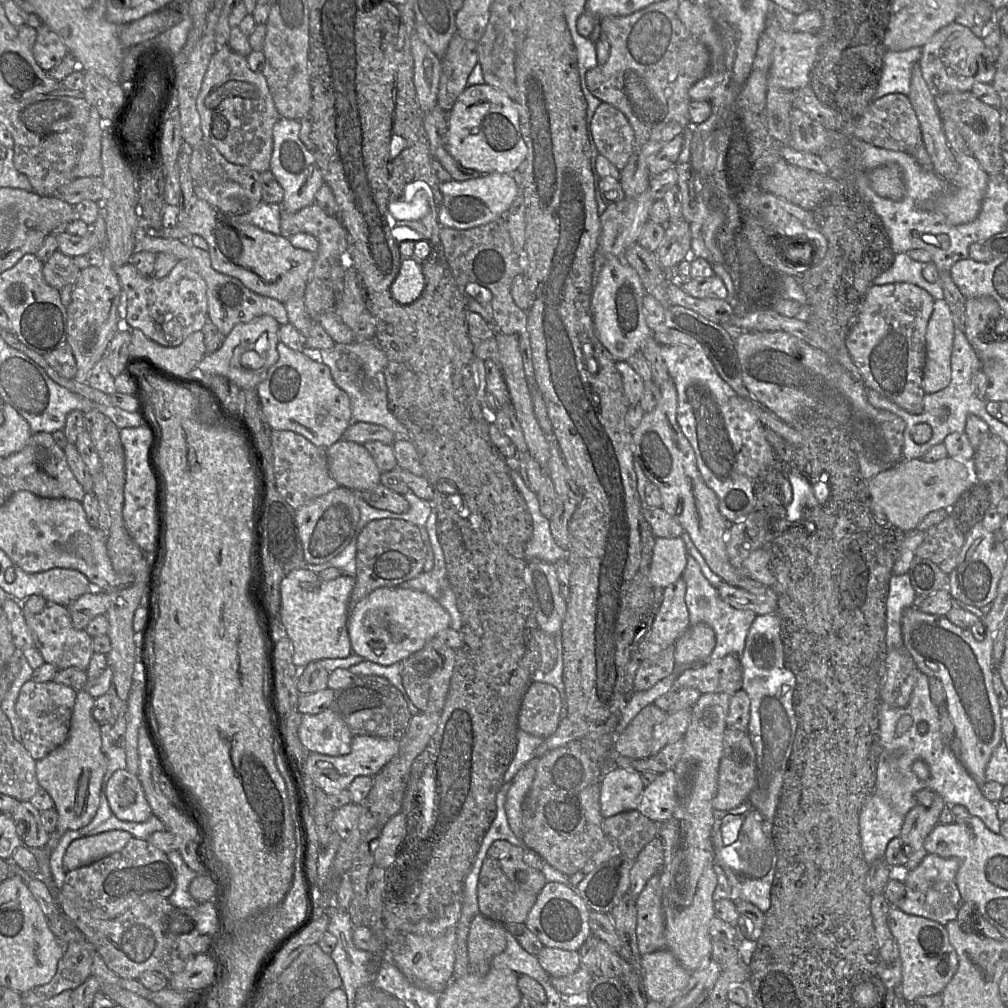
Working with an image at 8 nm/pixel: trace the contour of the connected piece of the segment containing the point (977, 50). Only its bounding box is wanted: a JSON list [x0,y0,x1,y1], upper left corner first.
[918,21,997,95]

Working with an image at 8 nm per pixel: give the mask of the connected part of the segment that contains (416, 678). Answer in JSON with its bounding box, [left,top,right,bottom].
[401,637,456,713]

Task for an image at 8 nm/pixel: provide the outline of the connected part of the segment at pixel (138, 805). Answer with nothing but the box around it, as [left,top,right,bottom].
[106,769,153,822]

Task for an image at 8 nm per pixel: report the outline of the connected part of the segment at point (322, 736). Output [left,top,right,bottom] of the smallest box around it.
[299,708,353,756]

